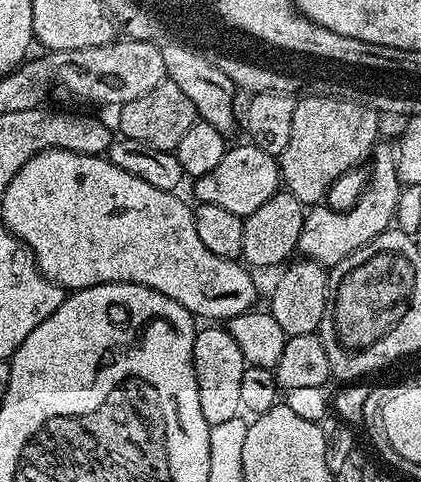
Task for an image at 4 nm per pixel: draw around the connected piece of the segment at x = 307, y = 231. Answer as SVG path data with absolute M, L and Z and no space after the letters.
M375 145L372 151L374 167L370 170L370 183L367 184L366 191L359 196L358 203L351 210L341 214L338 210L329 210L326 204L314 204L306 210L304 228L297 248L297 253L303 259L318 262L327 268L335 266L352 252L364 248L364 244L368 244L385 230L391 229L404 182L398 176L395 147L382 145Z

